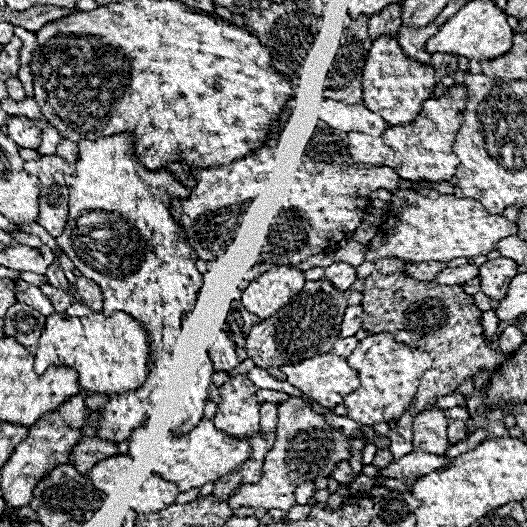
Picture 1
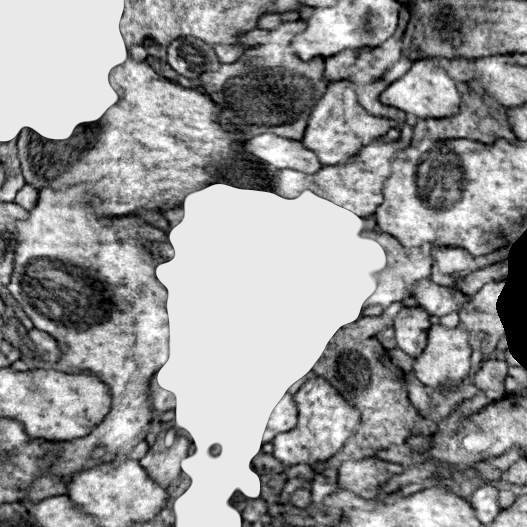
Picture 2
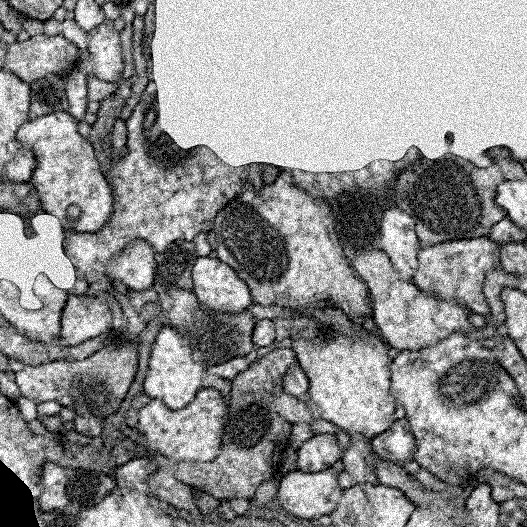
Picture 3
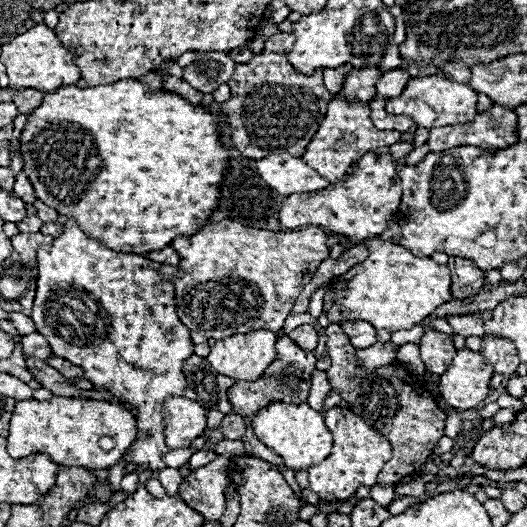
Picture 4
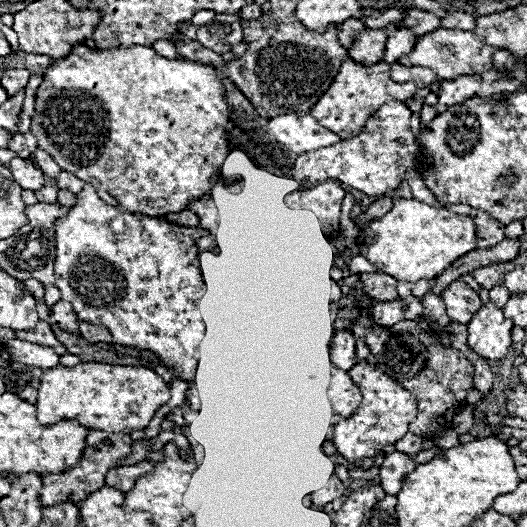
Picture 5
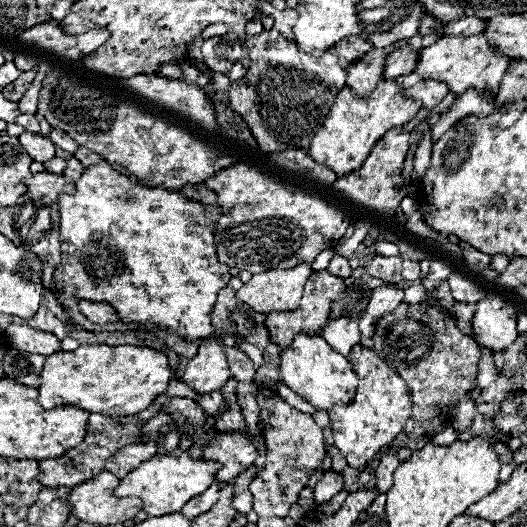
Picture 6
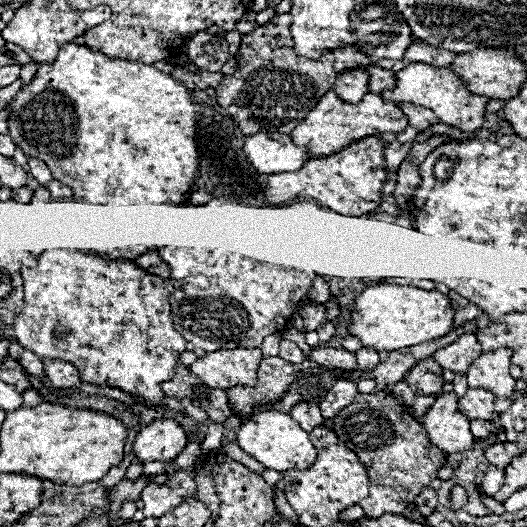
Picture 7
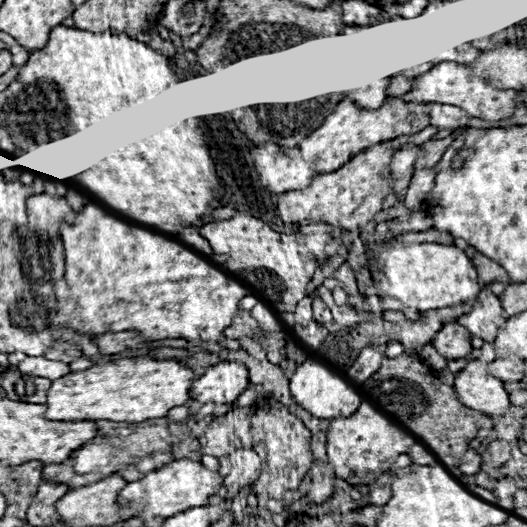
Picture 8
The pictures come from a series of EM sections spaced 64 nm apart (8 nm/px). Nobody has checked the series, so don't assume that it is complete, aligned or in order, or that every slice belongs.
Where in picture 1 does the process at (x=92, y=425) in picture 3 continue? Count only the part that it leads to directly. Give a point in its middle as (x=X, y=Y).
(x=343, y=472)

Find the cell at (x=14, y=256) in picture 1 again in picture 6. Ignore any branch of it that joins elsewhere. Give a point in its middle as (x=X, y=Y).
(x=10, y=281)

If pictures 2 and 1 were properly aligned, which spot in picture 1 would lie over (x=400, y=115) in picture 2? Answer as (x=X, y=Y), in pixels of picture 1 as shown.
(x=451, y=61)

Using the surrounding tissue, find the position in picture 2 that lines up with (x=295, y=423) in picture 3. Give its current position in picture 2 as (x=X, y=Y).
(x=373, y=334)

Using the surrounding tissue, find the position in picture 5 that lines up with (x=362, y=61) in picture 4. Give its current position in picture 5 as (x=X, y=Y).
(x=374, y=16)

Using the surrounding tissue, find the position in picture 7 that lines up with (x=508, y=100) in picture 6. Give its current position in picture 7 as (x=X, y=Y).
(x=489, y=134)

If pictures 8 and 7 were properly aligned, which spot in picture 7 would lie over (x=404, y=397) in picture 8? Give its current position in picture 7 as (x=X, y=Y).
(x=376, y=428)

